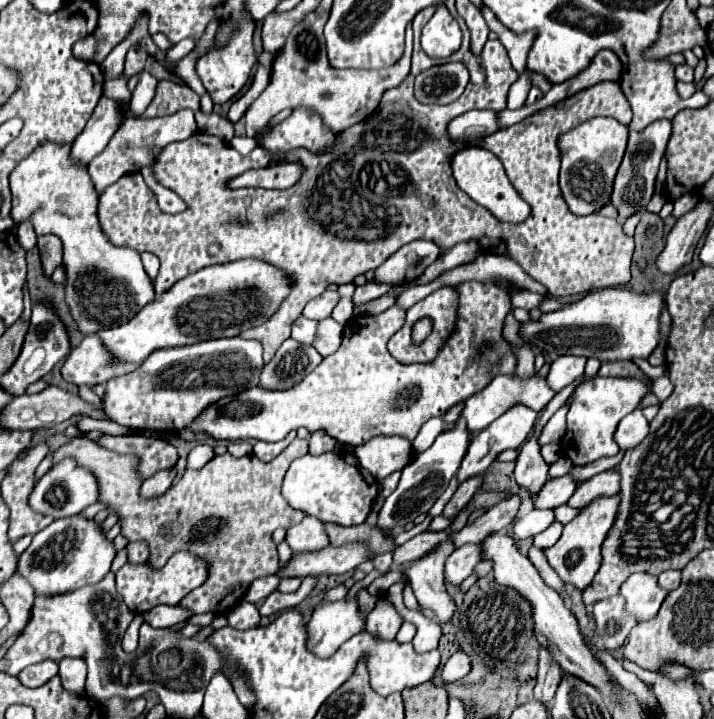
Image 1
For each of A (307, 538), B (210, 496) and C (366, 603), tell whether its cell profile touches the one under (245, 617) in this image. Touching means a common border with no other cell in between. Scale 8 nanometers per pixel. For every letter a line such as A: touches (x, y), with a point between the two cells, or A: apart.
A: apart
B: touches (234, 607)
C: apart

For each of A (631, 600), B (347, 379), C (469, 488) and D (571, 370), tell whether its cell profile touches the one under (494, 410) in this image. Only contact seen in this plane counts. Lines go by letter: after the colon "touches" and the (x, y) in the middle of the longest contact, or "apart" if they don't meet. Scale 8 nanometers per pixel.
A: apart
B: touches (488, 383)
C: apart
D: touches (549, 386)

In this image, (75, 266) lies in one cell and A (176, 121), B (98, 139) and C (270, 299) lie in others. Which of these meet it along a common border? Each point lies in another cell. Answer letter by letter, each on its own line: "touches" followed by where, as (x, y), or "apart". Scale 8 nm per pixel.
A: touches (91, 181)
B: touches (71, 158)
C: touches (127, 320)

